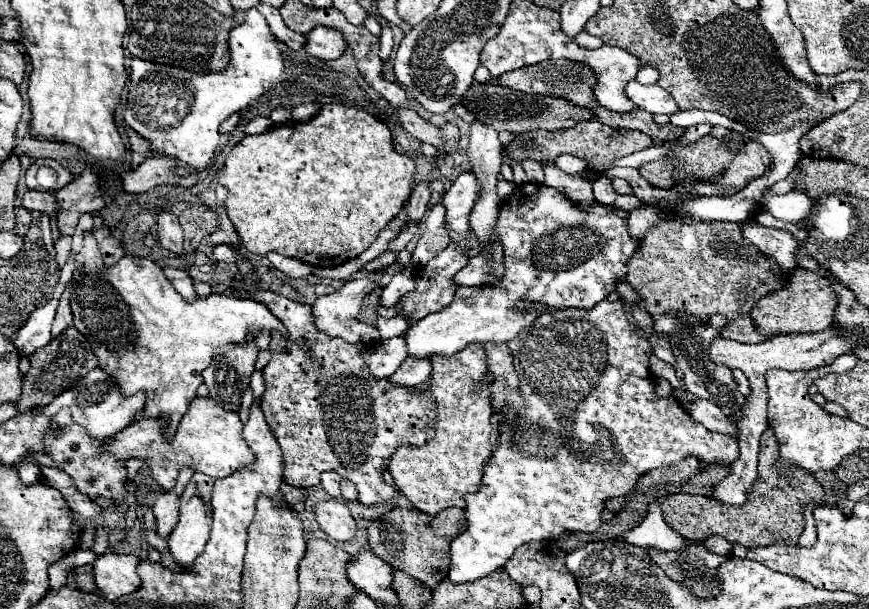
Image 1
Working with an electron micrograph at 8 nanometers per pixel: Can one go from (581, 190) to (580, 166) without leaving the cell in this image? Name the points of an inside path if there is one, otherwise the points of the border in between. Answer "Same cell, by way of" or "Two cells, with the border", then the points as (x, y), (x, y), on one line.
Two cells, with the border (555, 161), (555, 164), (561, 170), (564, 170), (567, 174), (585, 175)

